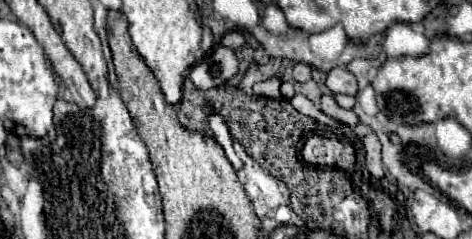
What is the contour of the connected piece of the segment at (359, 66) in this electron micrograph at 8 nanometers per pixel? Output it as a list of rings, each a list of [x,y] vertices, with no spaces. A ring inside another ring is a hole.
[[[356,57],[356,59],[352,59],[352,61],[350,61],[346,67],[348,67],[348,69],[354,73],[354,77],[358,79],[358,85],[360,85],[360,89],[364,87],[364,83],[370,83],[370,81],[368,81],[368,71],[370,71],[372,63],[370,63],[368,59]]]

